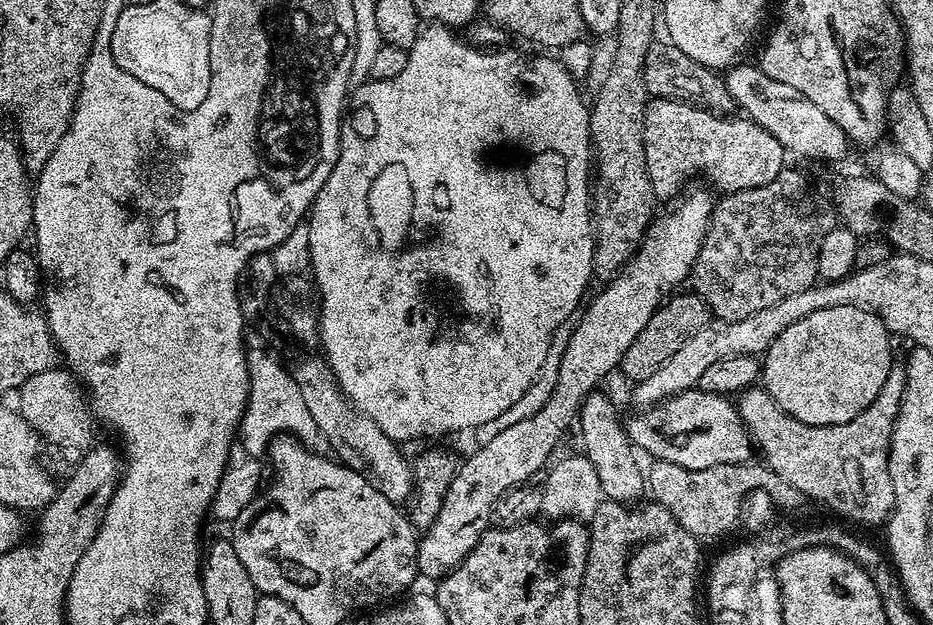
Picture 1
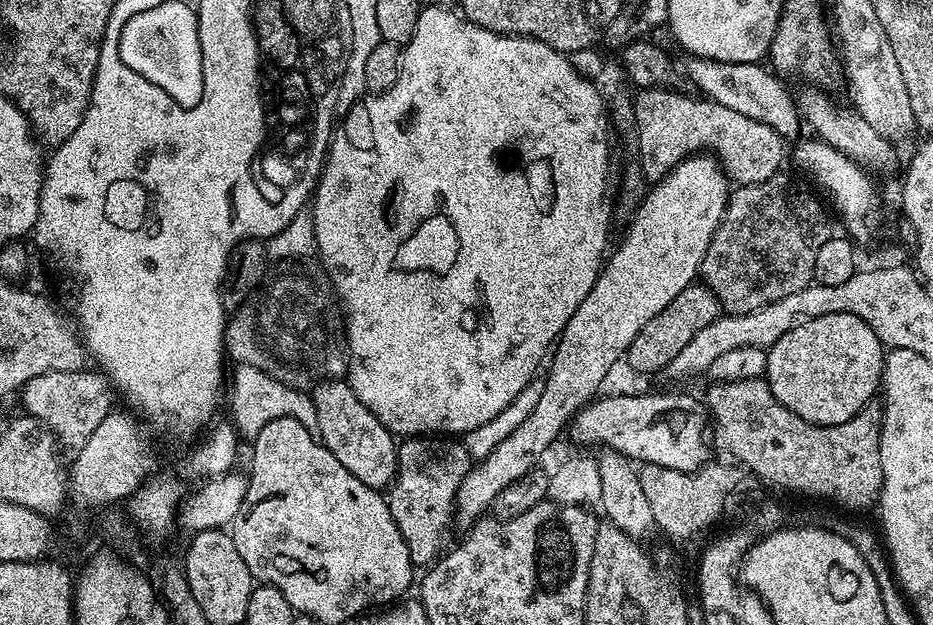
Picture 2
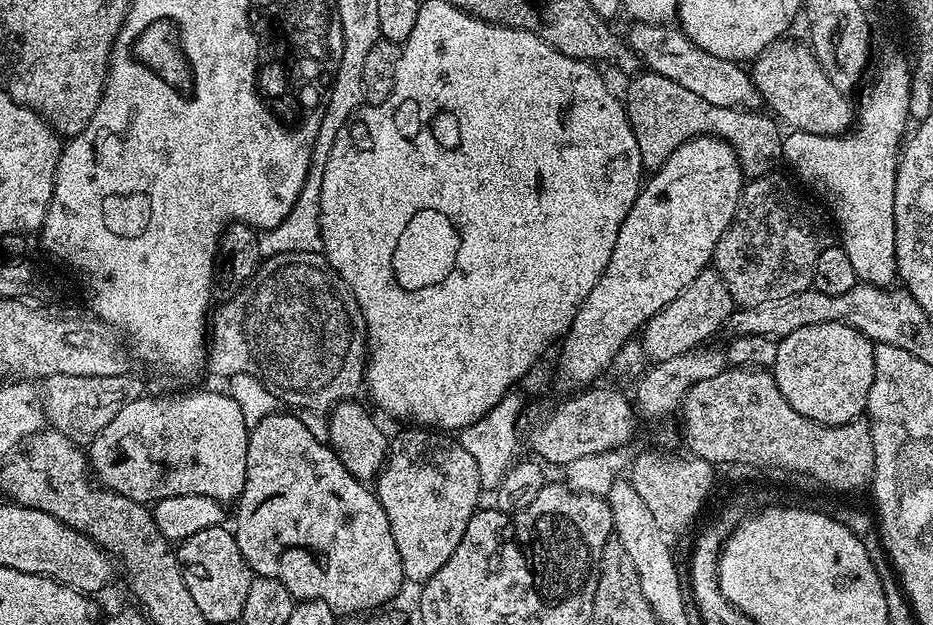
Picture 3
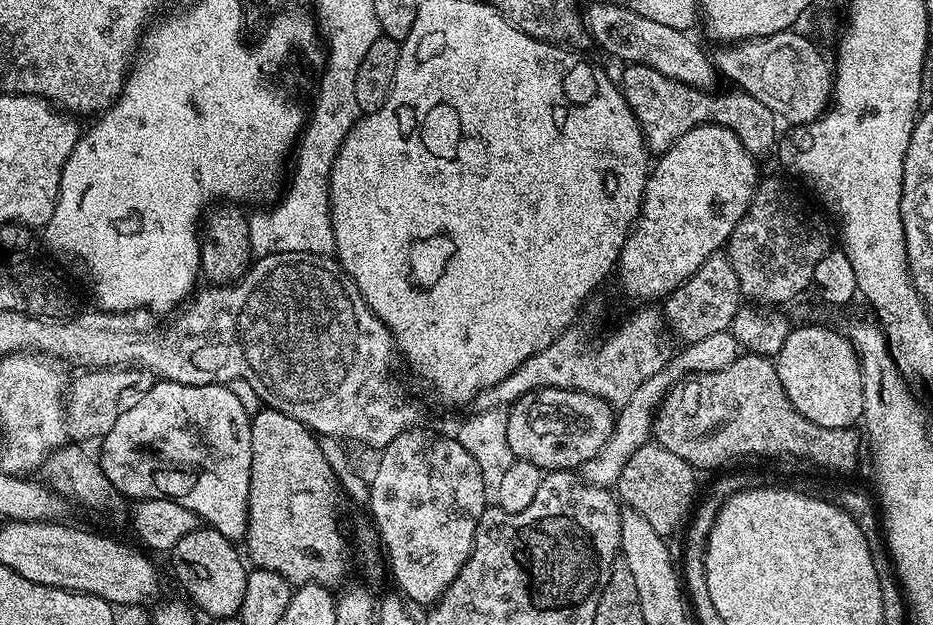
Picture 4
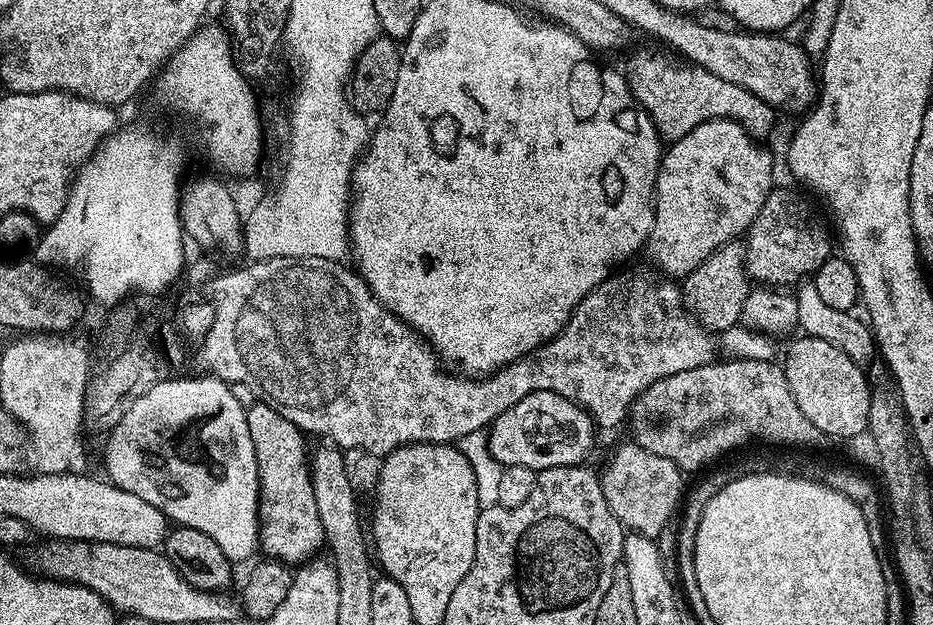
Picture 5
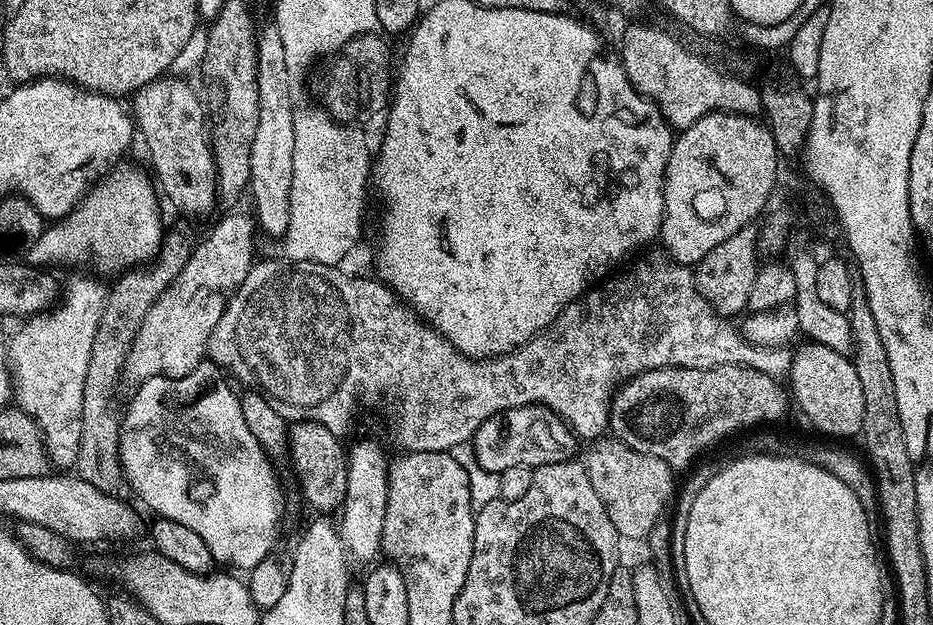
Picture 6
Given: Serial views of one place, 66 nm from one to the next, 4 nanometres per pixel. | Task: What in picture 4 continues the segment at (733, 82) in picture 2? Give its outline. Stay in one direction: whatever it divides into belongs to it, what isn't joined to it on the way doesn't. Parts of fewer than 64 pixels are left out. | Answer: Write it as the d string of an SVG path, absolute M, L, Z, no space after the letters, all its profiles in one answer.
M594 2L583 11L585 19L585 27L589 31L591 39L599 46L604 48L614 57L624 60L626 64L641 64L642 66L650 66L654 70L658 70L658 74L666 74L666 78L674 78L678 82L682 82L686 86L694 86L695 88L703 88L712 90L717 87L718 73L715 64L712 63L712 57L696 40L691 40L691 35L682 30L674 30L674 26L661 26L658 22L652 21L651 18L642 18L642 14L630 11L627 5L610 4L608 2Z

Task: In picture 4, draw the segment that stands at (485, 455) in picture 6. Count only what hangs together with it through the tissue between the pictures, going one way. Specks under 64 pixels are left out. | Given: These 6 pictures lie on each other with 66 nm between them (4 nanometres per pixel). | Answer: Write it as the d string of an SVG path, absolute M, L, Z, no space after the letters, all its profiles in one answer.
M535 388L530 394L518 398L507 409L506 442L517 460L534 462L534 466L545 470L580 470L586 461L598 454L615 428L616 416L613 405L602 398L572 388Z

